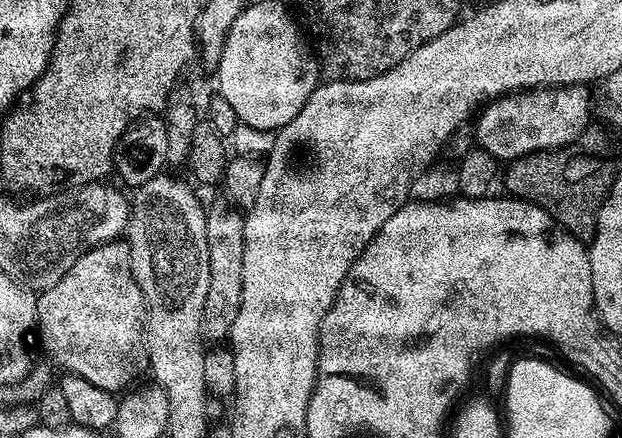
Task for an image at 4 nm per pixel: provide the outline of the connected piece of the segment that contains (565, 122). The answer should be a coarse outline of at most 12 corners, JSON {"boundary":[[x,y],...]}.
{"boundary":[[584,86],[521,90],[479,111],[497,160],[557,150],[589,129]]}

